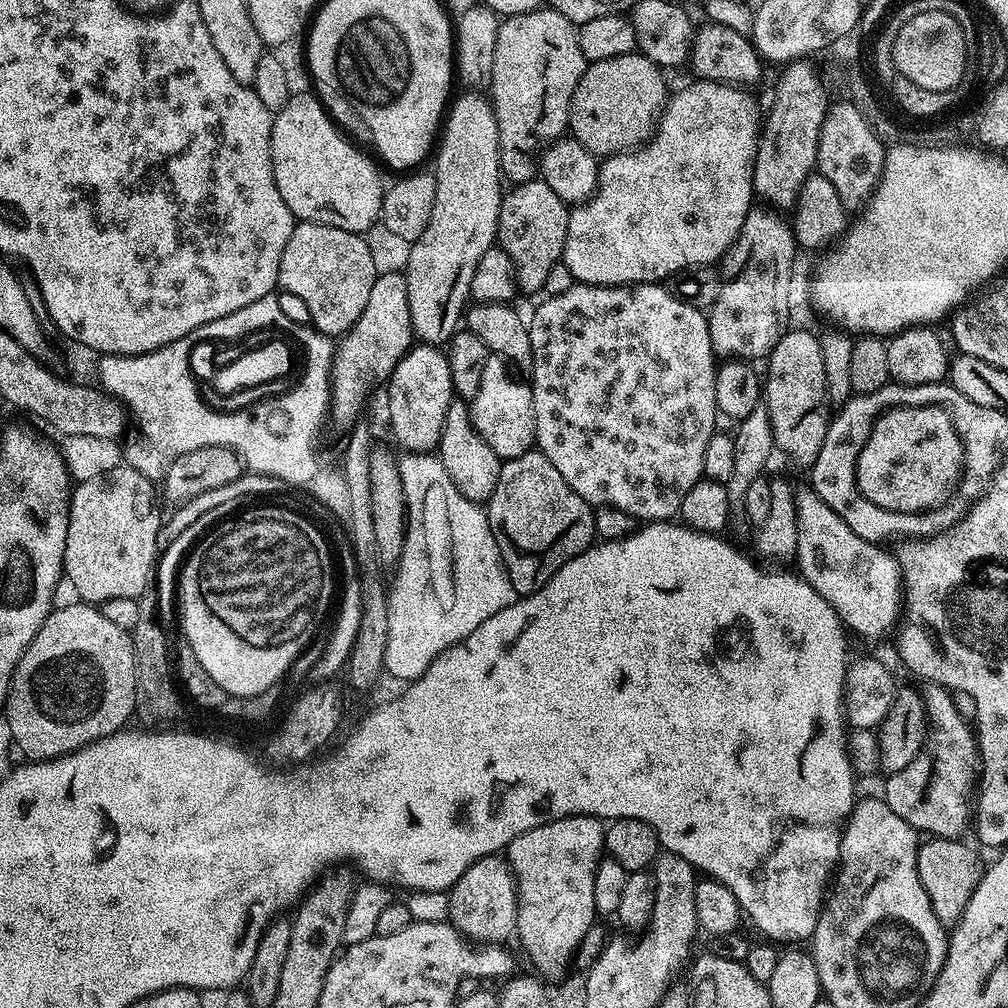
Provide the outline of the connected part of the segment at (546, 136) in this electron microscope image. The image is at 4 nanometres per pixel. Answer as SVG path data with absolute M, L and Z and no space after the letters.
M551 6L535 8L532 12L510 16L499 21L490 103L498 126L500 171L507 179L508 176L512 179L513 185L525 184L537 175L537 153L550 142L563 137L568 128L570 102L574 98L574 90L586 67L584 55L578 46L576 30L577 25L562 18L562 14L555 12Z

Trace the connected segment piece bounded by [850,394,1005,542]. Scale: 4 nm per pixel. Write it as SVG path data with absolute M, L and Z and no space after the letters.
M958 394L958 398L954 398L954 400L950 396L950 400L934 400L934 402L938 402L938 408L943 408L947 412L950 422L964 447L962 483L959 488L961 487L960 492L968 501L948 498L939 506L923 512L891 512L874 502L861 498L856 503L856 526L850 526L850 530L854 530L854 534L858 534L858 538L882 542L886 536L923 538L945 532L947 528L952 528L960 520L960 517L968 511L969 502L975 501L991 481L992 474L998 467L996 444L1000 444L1004 440L1005 413L999 408L978 406L978 402L970 402L970 398L964 397L963 394Z

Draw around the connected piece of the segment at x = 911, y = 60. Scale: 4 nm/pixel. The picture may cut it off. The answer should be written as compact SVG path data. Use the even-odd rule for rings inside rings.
M929 10L915 15L898 30L892 46L893 66L899 75L925 90L959 89L960 79L968 68L968 40L954 17L942 10Z

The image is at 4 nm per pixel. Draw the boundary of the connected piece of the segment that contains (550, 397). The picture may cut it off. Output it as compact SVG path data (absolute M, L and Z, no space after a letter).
M575 282L568 290L562 293L549 295L536 308L532 320L528 324L528 333L530 334L530 346L532 347L532 362L530 365L530 373L532 372L532 380L530 379L530 387L532 390L532 401L534 402L534 418L536 419L536 444L539 451L544 453L546 458L550 458L550 462L554 462L554 470L558 470L558 474L562 474L562 478L566 478L566 482L571 486L582 499L593 506L601 508L617 508L626 514L636 517L640 522L668 522L679 513L682 506L682 498L686 498L686 494L690 490L690 486L694 486L703 477L702 470L702 454L706 451L706 442L710 442L712 433L717 431L718 413L716 410L716 369L718 367L718 357L712 351L712 343L710 342L710 330L708 329L707 315L701 309L697 308L695 303L689 302L681 298L675 291L667 292L664 286L659 283L654 284L634 284L631 286L613 286L610 284L582 284Z

